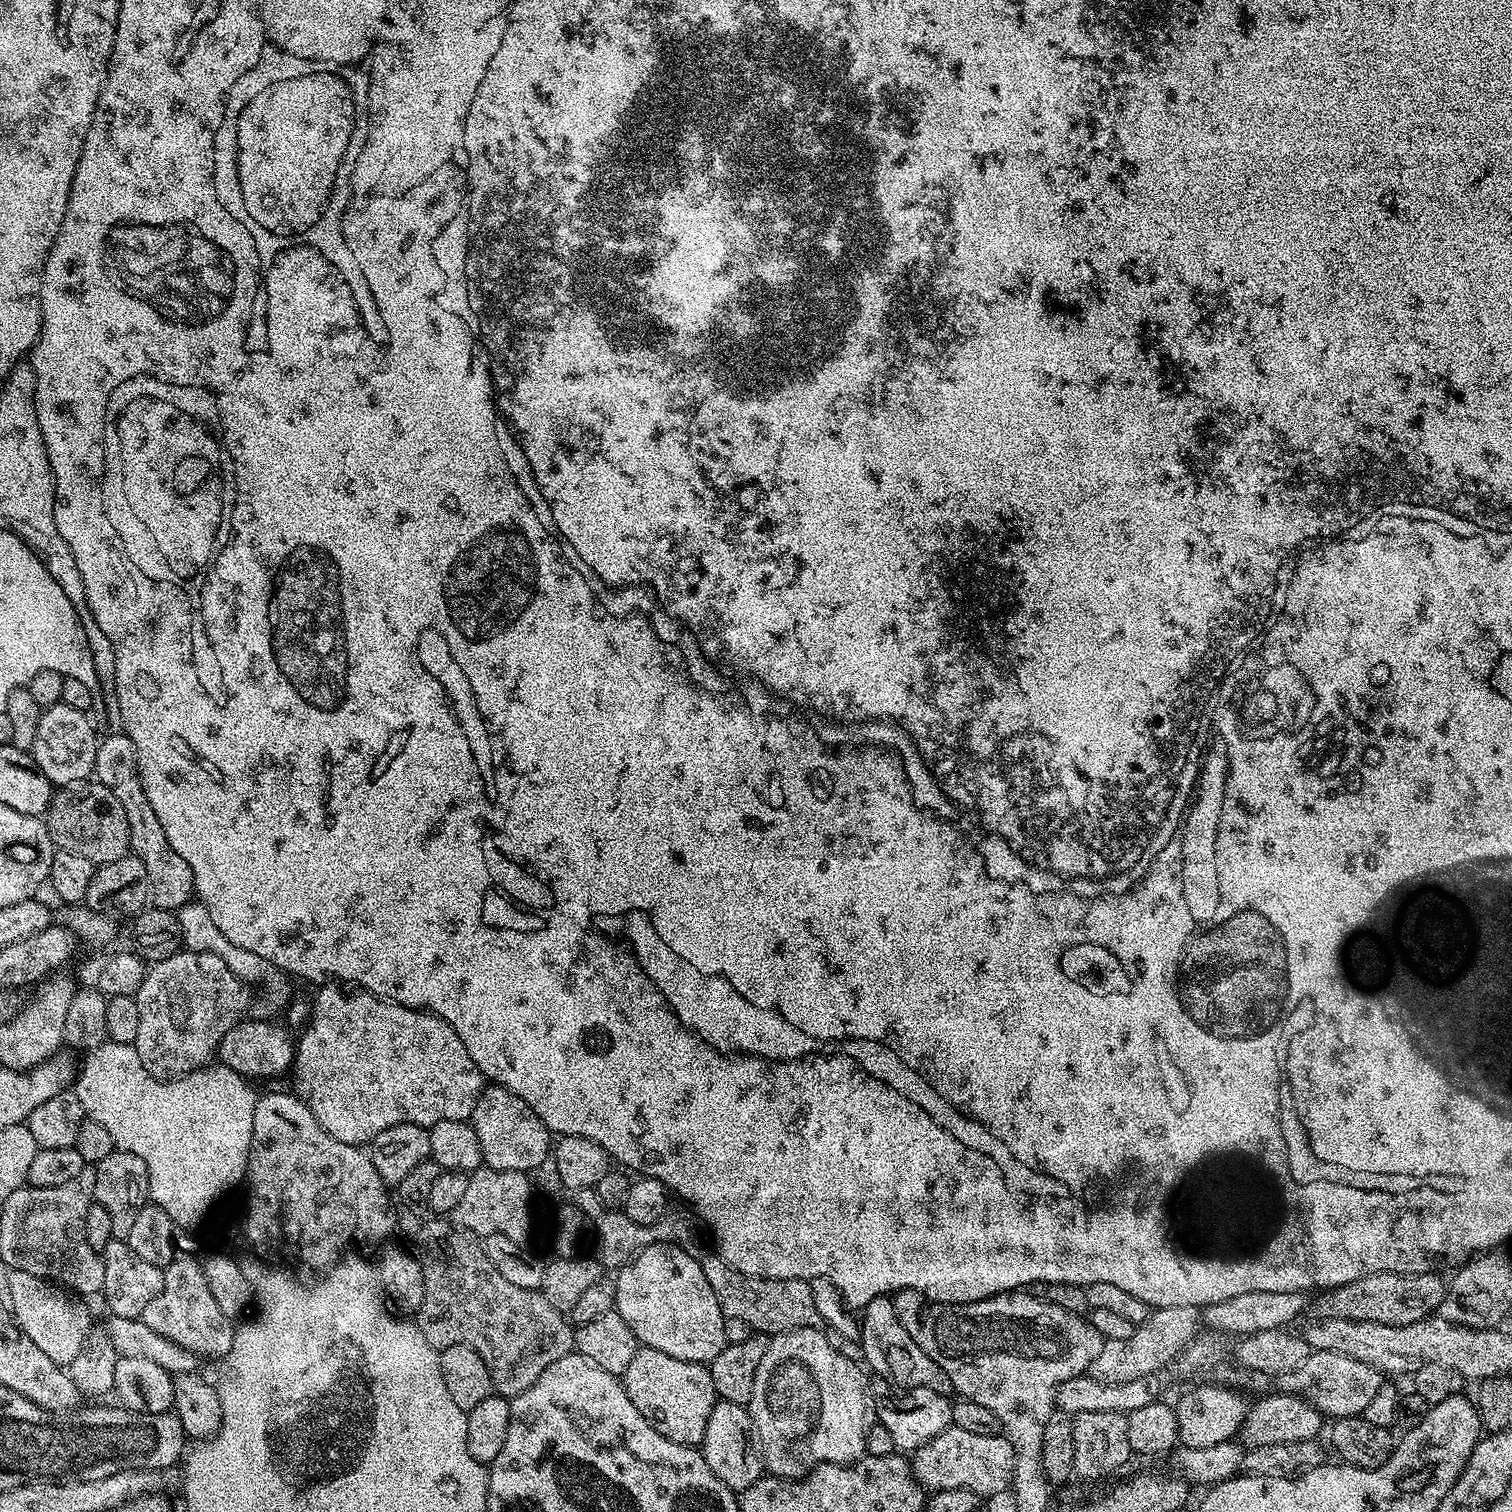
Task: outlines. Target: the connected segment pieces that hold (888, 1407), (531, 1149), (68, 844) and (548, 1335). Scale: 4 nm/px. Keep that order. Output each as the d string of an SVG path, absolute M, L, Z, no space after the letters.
M873 1375L870 1380L872 1390L872 1403L876 1409L877 1421L890 1430L891 1436L894 1437L894 1446L904 1454L911 1454L923 1444L928 1444L930 1438L945 1432L952 1424L952 1400L947 1396L938 1394L934 1390L925 1388L905 1388L903 1390L895 1387L892 1381L887 1380L884 1376Z
M485 1086L472 1111L470 1121L474 1134L478 1134L478 1146L482 1146L482 1158L487 1167L494 1170L530 1172L542 1166L554 1148L554 1136L548 1127L510 1090L499 1086Z
M81 782L61 787L48 806L46 823L53 845L59 851L90 858L94 865L118 862L118 858L129 855L130 826L126 822L126 810L122 810L122 802L101 784Z
M476 1250L476 1264L421 1264L421 1268L425 1290L414 1323L422 1338L426 1338L426 1342L430 1342L430 1346L437 1350L450 1346L470 1346L470 1350L474 1350L478 1358L486 1362L495 1395L511 1398L522 1394L522 1390L538 1382L538 1374L542 1374L550 1362L558 1362L558 1358L573 1351L574 1328L565 1313L550 1306L543 1292L506 1282L506 1278L494 1270L494 1262L486 1258L484 1250Z

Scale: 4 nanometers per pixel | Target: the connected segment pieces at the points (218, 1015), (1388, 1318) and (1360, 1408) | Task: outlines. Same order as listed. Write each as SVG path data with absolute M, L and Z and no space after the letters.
M181 950L175 952L170 958L155 961L145 971L142 978L142 986L138 986L136 991L136 1005L138 1006L138 1034L136 1035L135 1049L142 1066L149 1074L157 1078L179 1078L187 1076L190 1072L195 1072L197 1068L203 1068L213 1063L215 1054L219 1051L220 1042L230 1029L236 1027L241 1020L245 1019L248 1008L249 989L238 979L235 974L228 969L226 962L209 952L194 952L191 950Z
M1435 1271L1413 1274L1411 1272L1379 1272L1364 1276L1349 1284L1325 1291L1320 1300L1321 1313L1343 1320L1382 1322L1390 1326L1406 1326L1435 1313L1444 1301L1446 1280Z
M1313 1352L1298 1370L1288 1372L1282 1378L1285 1393L1309 1400L1328 1418L1361 1415L1384 1383L1385 1373L1379 1372L1374 1366L1358 1362L1358 1358L1346 1358L1346 1354L1333 1352Z

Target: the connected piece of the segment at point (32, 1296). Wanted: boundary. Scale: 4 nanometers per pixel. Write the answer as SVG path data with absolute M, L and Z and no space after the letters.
M9 1269L7 1282L12 1318L24 1331L26 1338L30 1338L30 1342L34 1342L34 1346L38 1346L38 1350L42 1350L42 1354L46 1354L46 1358L54 1363L61 1366L74 1363L92 1328L92 1316L87 1306L79 1304L80 1300L65 1289L25 1271Z

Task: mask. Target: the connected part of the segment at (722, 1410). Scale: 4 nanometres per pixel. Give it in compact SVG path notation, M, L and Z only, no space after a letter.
M717 1399L716 1405L710 1410L710 1418L706 1418L706 1432L698 1446L698 1451L704 1455L706 1466L710 1466L710 1470L714 1470L716 1477L732 1492L742 1493L750 1486L754 1486L754 1482L762 1479L762 1461L757 1445L754 1443L752 1418L748 1415L745 1405Z

